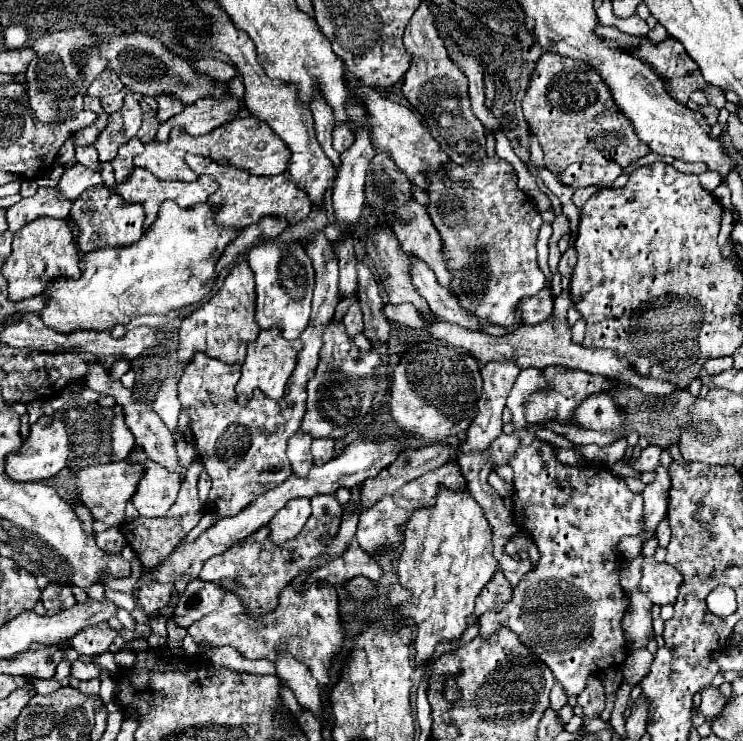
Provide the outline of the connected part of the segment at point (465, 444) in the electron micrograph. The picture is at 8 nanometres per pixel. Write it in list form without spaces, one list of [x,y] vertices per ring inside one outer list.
[[[489,362],[481,368],[481,376],[483,376],[483,392],[479,396],[479,412],[473,420],[473,424],[469,426],[467,434],[465,434],[465,440],[461,442],[459,450],[463,454],[467,452],[487,452],[491,448],[491,442],[501,434],[503,430],[503,422],[501,422],[501,412],[505,408],[505,400],[507,400],[507,394],[511,392],[511,386],[515,384],[515,378],[519,374],[519,368],[513,364],[513,362]]]

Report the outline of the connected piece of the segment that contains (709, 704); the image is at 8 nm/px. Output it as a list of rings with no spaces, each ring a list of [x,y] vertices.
[[[707,686],[707,688],[701,690],[701,706],[699,706],[699,710],[705,714],[707,722],[717,720],[723,714],[725,704],[727,704],[727,698],[723,698],[717,688]]]

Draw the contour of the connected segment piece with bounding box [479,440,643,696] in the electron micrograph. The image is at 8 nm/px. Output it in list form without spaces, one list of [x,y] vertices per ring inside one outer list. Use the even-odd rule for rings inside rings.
[[[541,440],[527,442],[523,450],[515,452],[509,464],[515,470],[515,520],[517,524],[521,524],[523,530],[531,534],[541,558],[537,566],[521,578],[519,586],[513,590],[513,598],[501,610],[489,610],[479,618],[479,636],[489,638],[499,628],[509,628],[529,650],[533,650],[553,670],[555,678],[563,684],[565,692],[569,696],[577,696],[585,688],[585,682],[591,674],[623,664],[627,658],[629,646],[621,622],[629,608],[629,598],[619,586],[619,576],[627,560],[621,560],[615,550],[623,536],[635,536],[641,532],[643,498],[641,494],[633,494],[627,488],[625,480],[613,476],[607,468],[605,472],[601,472],[599,468],[587,464],[561,464],[549,444]]]

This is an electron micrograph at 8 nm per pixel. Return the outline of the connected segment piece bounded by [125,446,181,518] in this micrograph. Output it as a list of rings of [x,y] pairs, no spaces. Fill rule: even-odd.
[[[135,446],[125,458],[125,462],[139,464],[143,468],[141,480],[131,498],[133,506],[139,510],[141,516],[147,516],[147,518],[163,516],[179,494],[179,486],[181,486],[179,472],[167,470],[165,466],[147,458],[141,446]]]

